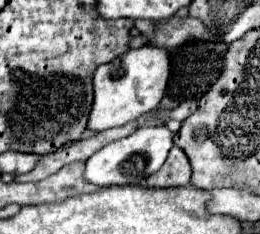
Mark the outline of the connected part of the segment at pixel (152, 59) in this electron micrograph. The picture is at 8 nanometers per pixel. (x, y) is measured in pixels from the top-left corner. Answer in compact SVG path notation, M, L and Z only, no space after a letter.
M142 46L138 50L128 50L116 60L102 64L94 72L94 104L88 118L88 130L100 132L114 126L122 126L142 114L158 108L170 76L168 52L162 48Z

